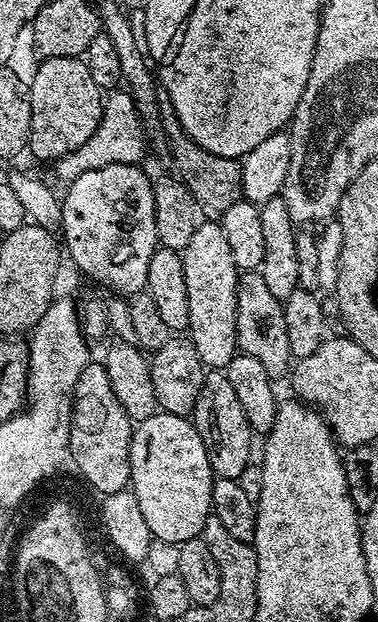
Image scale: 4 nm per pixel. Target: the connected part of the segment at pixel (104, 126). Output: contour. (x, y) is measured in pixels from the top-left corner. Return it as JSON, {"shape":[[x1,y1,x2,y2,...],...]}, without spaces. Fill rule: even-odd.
{"shape":[[115,89,104,98,103,116,89,141,81,145,81,149,73,149,65,157,54,160,55,175,64,181,81,177,81,173,89,173,93,169,101,169,114,163,140,162,143,154,148,154,149,146,143,130,143,120,139,118,135,101,127,89]]}

